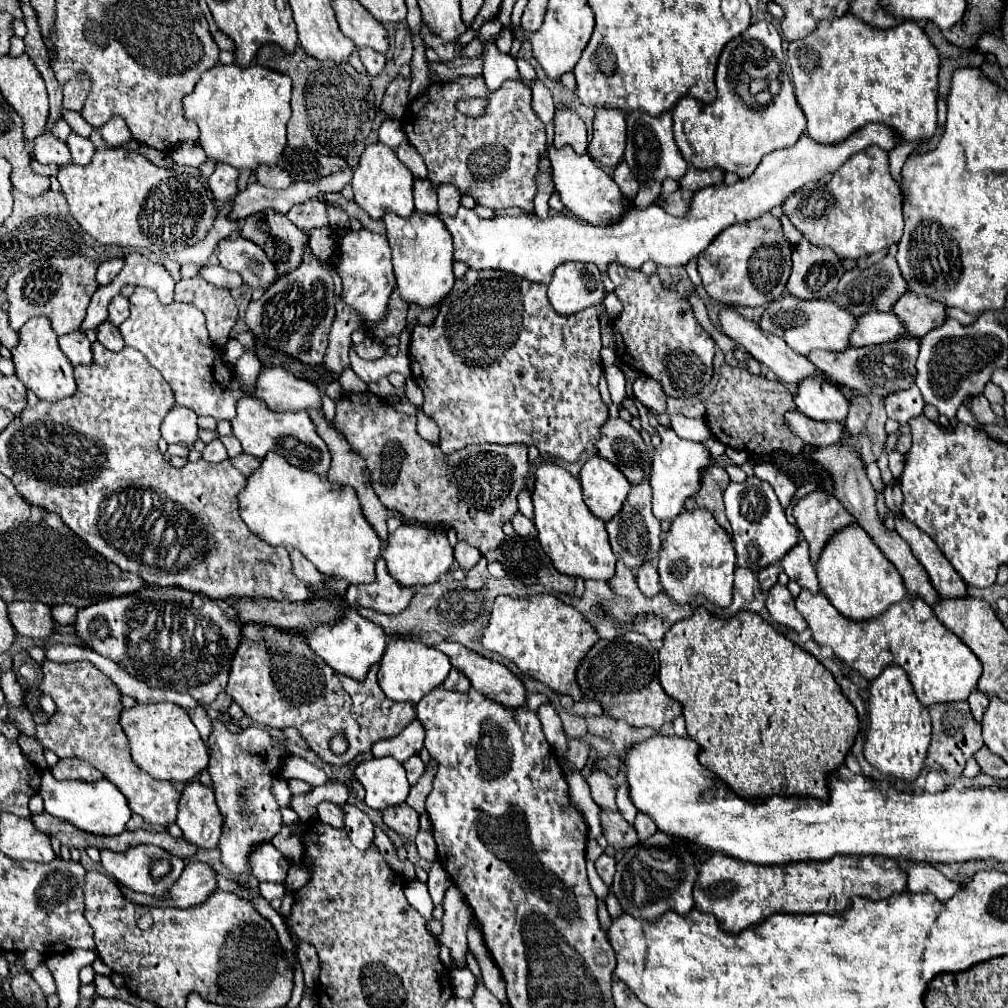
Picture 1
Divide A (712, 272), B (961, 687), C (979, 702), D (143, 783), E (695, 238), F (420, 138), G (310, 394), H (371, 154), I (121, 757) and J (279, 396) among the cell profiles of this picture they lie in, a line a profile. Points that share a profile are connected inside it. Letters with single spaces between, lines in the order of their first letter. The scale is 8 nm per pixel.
A
B
C
D I
E
F
G J
H

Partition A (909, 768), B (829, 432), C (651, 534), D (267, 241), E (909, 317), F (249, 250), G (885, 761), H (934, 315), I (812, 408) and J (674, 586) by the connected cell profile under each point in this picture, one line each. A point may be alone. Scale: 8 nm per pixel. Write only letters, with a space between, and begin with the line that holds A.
A G
B
C
D
E H
F
I
J

